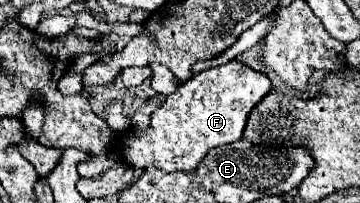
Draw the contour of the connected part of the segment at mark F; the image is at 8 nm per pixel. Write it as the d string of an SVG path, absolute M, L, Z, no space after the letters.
M240 60L198 72L172 92L166 102L152 114L150 128L144 132L128 130L116 138L114 146L122 148L126 162L134 168L160 168L166 172L194 170L208 150L242 138L250 110L270 92L270 78Z

